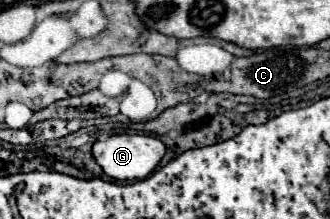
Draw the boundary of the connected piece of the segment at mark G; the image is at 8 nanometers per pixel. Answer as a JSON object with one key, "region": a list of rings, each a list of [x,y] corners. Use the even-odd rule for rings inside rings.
{"region":[[[117,134],[117,136],[109,136],[107,140],[97,140],[93,144],[93,156],[97,158],[99,166],[107,176],[115,180],[147,178],[157,168],[163,154],[165,154],[165,144],[159,138],[147,134]]]}

